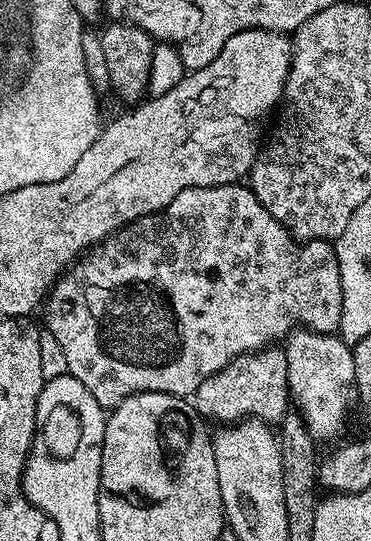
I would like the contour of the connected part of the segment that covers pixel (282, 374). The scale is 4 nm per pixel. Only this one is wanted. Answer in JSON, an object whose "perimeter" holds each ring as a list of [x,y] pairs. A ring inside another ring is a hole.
{"perimeter":[[[272,346],[237,356],[226,368],[206,378],[195,393],[195,407],[205,418],[216,412],[245,412],[241,414],[249,418],[277,422],[284,417],[290,404],[287,358],[280,347]]]}

